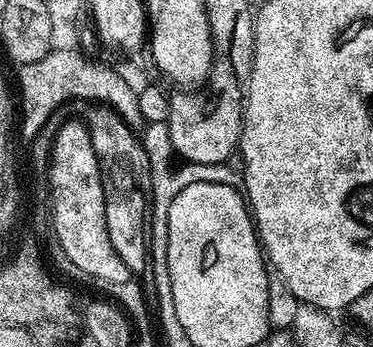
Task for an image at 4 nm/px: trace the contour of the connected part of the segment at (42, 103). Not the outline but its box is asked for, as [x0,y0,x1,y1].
[19,50,145,137]

